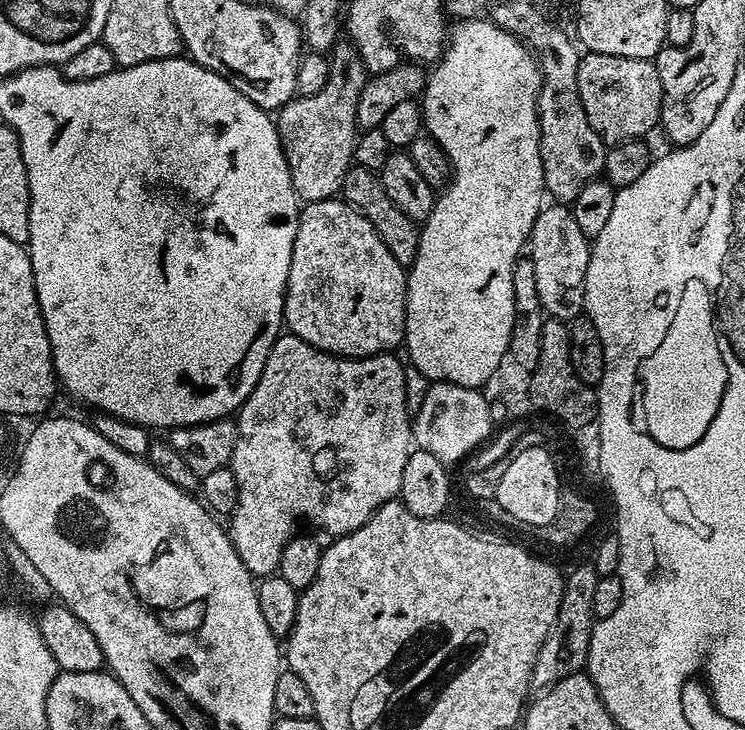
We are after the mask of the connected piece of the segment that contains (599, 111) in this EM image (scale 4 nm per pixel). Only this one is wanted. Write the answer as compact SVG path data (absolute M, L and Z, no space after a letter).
M585 51L578 66L578 94L594 134L606 146L647 137L647 132L659 125L662 82L652 60Z

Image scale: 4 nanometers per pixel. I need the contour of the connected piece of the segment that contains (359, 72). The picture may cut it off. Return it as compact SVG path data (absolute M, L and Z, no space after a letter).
M340 42L330 53L328 81L313 96L297 95L283 108L275 113L276 129L280 135L280 145L290 170L290 182L294 182L294 190L301 201L333 199L343 189L348 169L353 167L356 154L356 138L358 127L356 111L359 95L370 77L369 65L360 57L358 49L351 43Z

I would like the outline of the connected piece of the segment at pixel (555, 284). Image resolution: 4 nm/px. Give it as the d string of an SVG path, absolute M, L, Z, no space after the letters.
M545 205L536 216L530 239L530 259L534 266L540 307L553 319L570 322L584 307L586 269L591 256L590 240L581 231L569 205Z

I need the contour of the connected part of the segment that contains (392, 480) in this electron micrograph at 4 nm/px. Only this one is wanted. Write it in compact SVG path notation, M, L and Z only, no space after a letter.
M281 334L272 343L270 354L264 363L262 374L254 386L254 390L244 399L238 409L236 420L236 441L230 465L233 476L237 480L237 502L234 506L229 524L226 524L228 537L232 539L234 550L253 578L263 578L273 575L279 569L282 550L286 542L301 531L303 524L309 524L309 529L325 528L334 537L345 536L347 532L358 530L365 524L388 500L399 497L402 486L402 470L406 470L408 456L414 451L410 413L406 406L406 386L404 385L405 365L395 360L395 355L381 354L363 358L341 358L324 352L307 344L302 338L291 334Z

